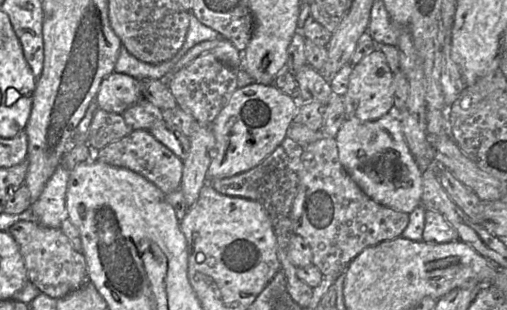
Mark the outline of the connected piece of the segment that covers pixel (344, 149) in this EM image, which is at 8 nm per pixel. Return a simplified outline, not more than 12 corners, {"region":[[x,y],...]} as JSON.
{"region":[[396,113],[347,118],[343,168],[373,201],[407,214],[422,173]]}

